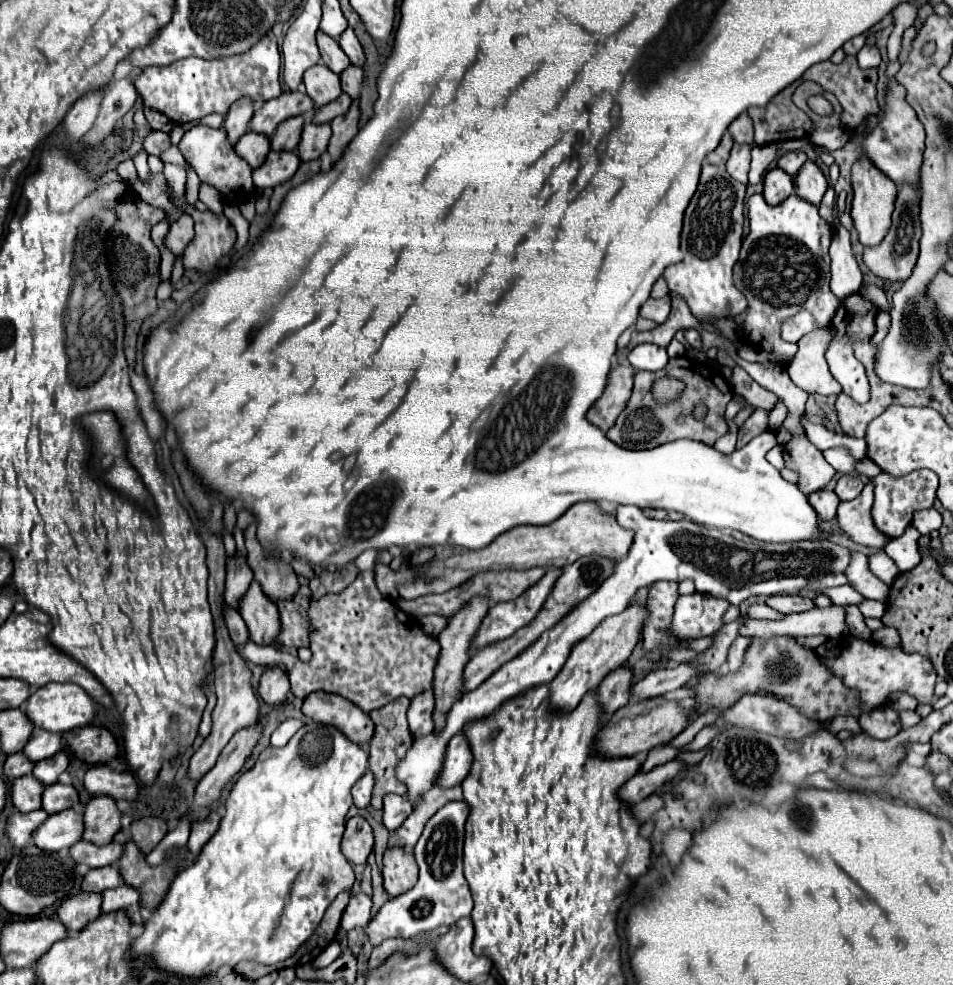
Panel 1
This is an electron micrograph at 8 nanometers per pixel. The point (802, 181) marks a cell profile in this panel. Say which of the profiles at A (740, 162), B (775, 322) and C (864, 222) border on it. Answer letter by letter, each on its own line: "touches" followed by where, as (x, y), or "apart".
A: apart
B: touches (805, 200)
C: apart

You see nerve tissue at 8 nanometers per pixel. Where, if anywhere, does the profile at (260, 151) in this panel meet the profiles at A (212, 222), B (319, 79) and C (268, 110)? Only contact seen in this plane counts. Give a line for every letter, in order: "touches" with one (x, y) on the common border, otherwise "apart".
A: apart
B: apart
C: touches (259, 133)

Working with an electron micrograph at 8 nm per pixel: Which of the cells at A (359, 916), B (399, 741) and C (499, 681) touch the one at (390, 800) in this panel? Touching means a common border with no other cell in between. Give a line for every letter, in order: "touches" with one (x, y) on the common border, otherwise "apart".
A: apart
B: touches (387, 794)
C: touches (409, 800)

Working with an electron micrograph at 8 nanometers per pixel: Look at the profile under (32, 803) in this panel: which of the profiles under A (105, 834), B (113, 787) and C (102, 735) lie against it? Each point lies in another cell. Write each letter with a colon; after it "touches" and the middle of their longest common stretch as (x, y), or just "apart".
A: apart
B: apart
C: apart

